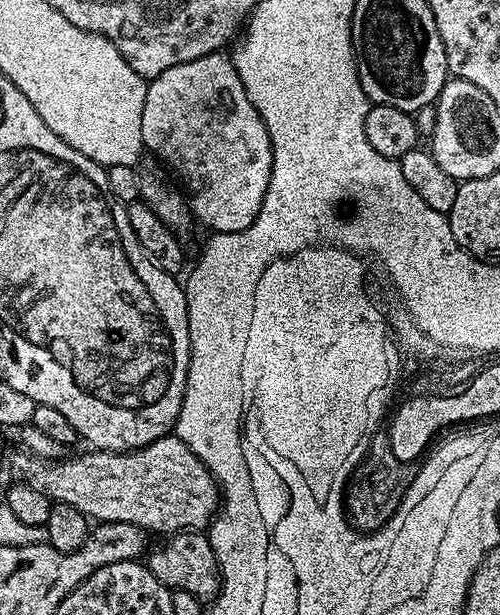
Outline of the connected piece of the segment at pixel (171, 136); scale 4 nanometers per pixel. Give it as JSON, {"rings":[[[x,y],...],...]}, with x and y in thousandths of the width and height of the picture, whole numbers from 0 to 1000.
{"rings":[[[424,83],[390,99],[342,106],[342,112],[296,130],[286,164],[282,231],[296,250],[300,246],[316,252],[362,289],[360,302],[384,354],[420,369],[420,377],[484,376],[518,353],[542,294],[542,223],[534,203],[526,203],[526,190],[518,190],[510,171],[502,171],[494,145],[486,145],[486,132],[478,132],[478,119],[456,88]]]}

